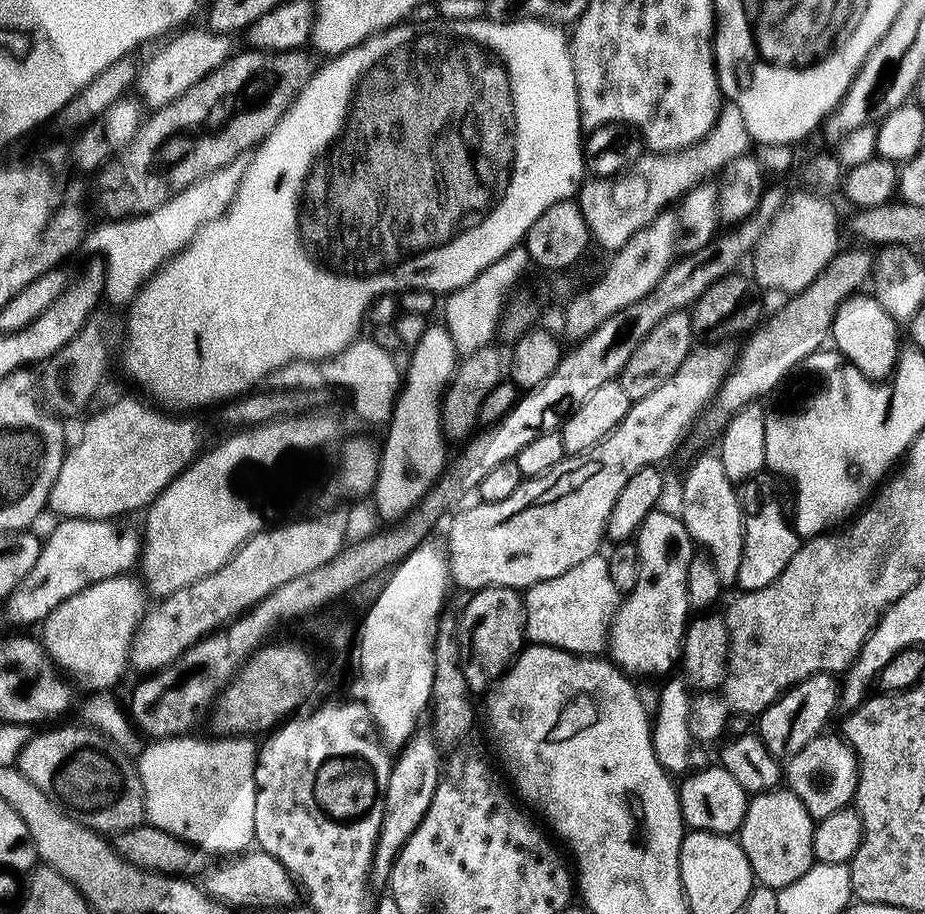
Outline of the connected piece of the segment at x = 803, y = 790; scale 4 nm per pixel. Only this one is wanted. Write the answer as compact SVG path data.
M843 735L815 736L786 760L786 784L813 818L823 818L853 803L858 779L856 753Z

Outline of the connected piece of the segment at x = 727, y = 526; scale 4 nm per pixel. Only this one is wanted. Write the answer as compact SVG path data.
M700 453L689 463L691 466L682 482L678 515L692 540L705 547L703 549L714 562L720 580L730 586L735 583L738 566L741 565L744 545L743 509L734 492L735 485L724 472L719 455L710 453Z

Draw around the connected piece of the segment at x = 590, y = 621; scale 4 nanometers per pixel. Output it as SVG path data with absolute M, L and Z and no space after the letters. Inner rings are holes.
M602 554L583 559L557 578L536 583L525 591L524 597L529 639L569 650L605 649L622 603L622 593L611 581L607 557Z

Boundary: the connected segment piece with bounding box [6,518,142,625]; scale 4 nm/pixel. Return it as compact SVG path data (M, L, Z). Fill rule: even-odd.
M64 518L40 545L38 560L6 601L8 612L20 624L43 622L59 603L84 587L129 571L141 555L141 537L107 520Z

